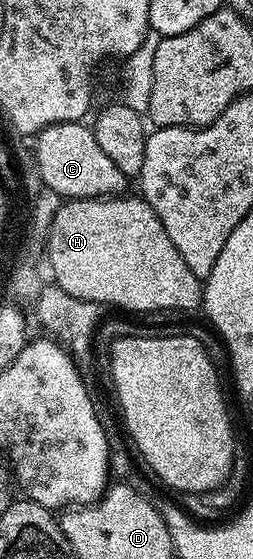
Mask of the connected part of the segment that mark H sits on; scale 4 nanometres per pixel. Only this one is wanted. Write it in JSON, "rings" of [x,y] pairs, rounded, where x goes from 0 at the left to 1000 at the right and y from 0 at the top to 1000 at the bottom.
{"rings":[[[557,351],[502,352],[289,354],[237,367],[178,428],[213,510],[273,522],[273,530],[383,540],[423,551],[458,547],[470,555],[538,555],[549,562],[581,562],[593,555],[783,556],[802,537],[802,504],[747,487],[747,472],[731,472],[715,451],[684,444],[668,415],[652,415],[597,367]]]}

